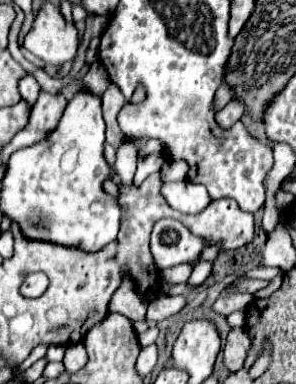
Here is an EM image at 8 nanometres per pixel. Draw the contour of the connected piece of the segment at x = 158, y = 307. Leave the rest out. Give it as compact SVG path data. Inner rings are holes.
M182 295L156 299L154 303L150 303L150 305L148 305L146 321L148 321L148 323L152 323L152 321L154 321L154 323L158 323L158 321L162 321L162 319L166 319L166 317L176 315L184 305L186 305L186 297L182 297Z

